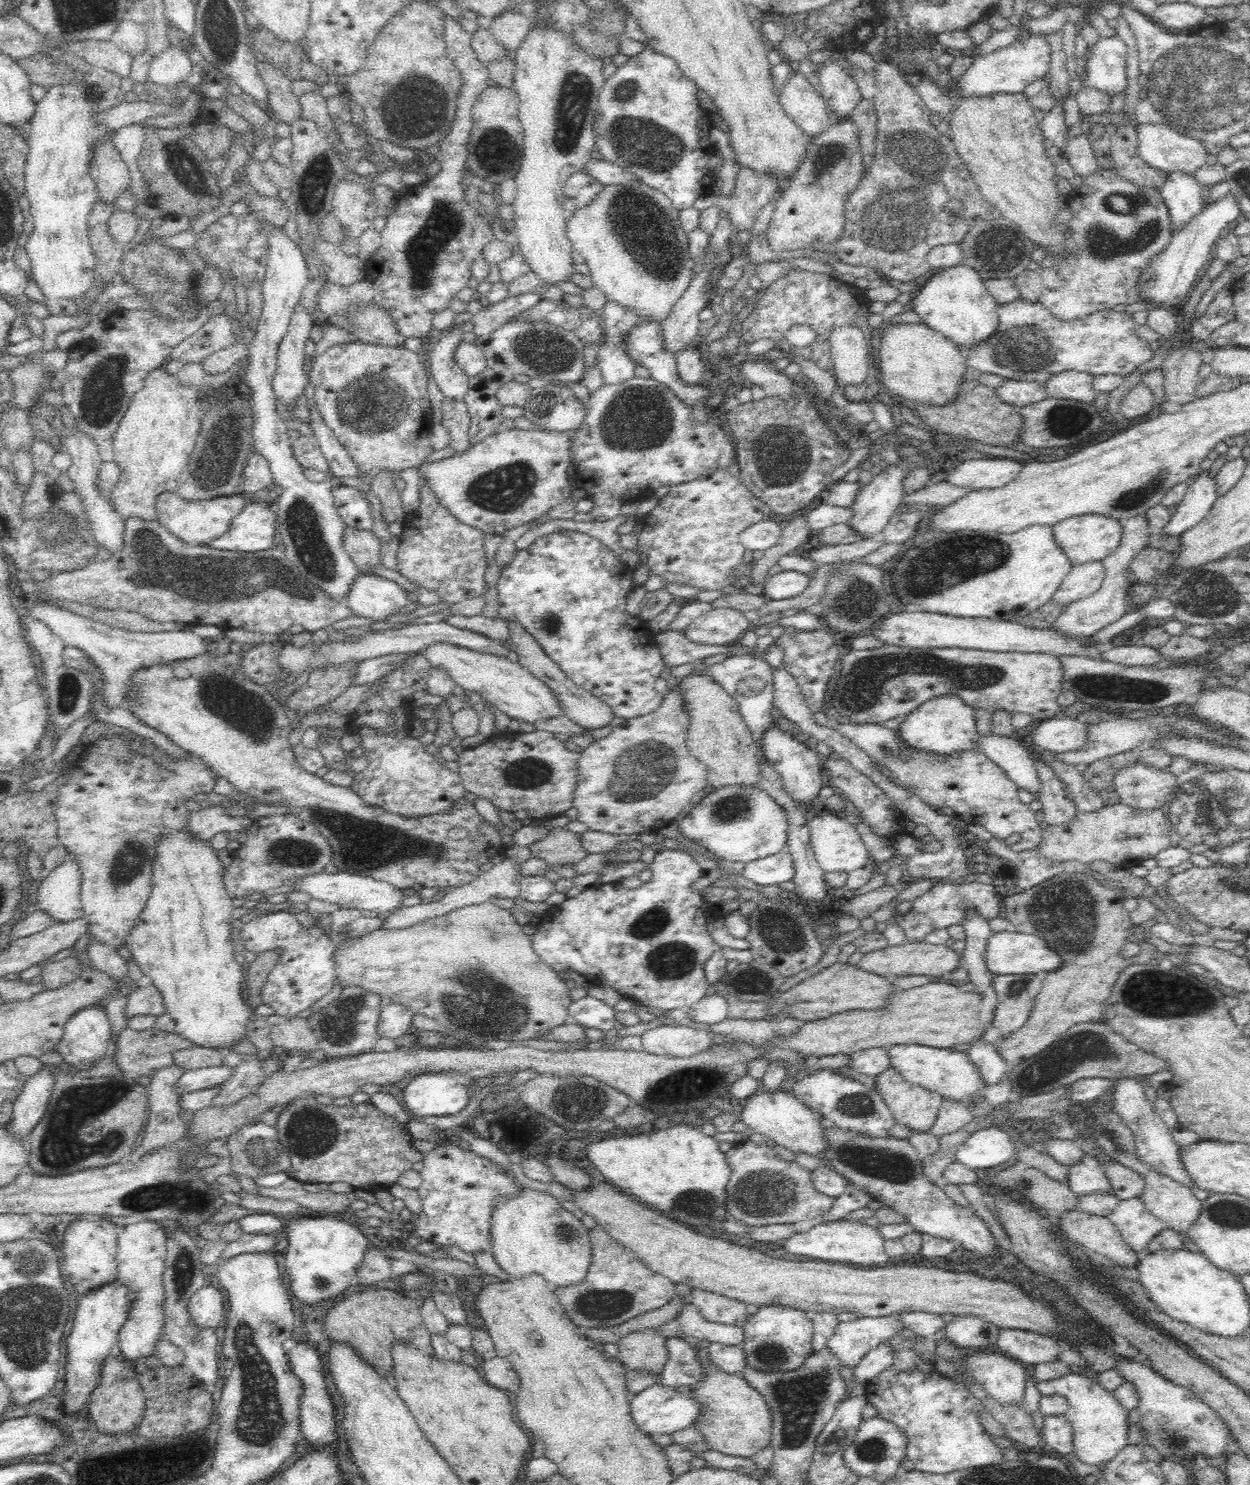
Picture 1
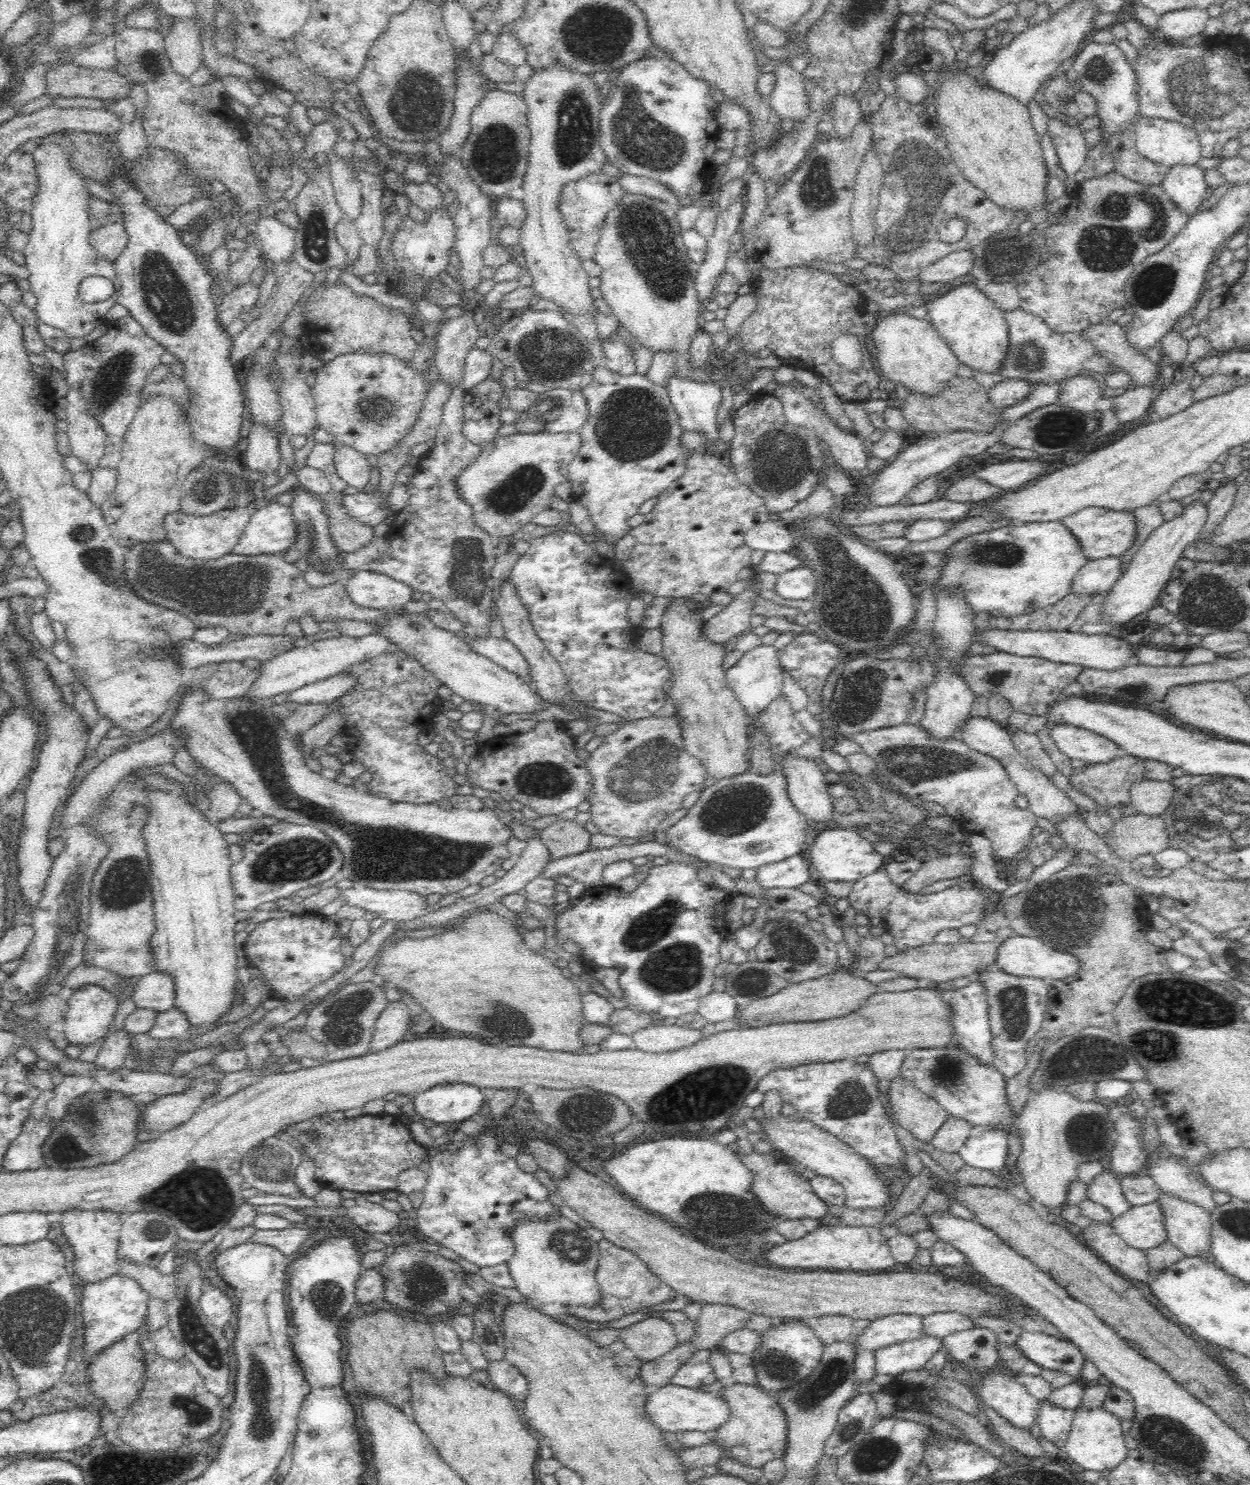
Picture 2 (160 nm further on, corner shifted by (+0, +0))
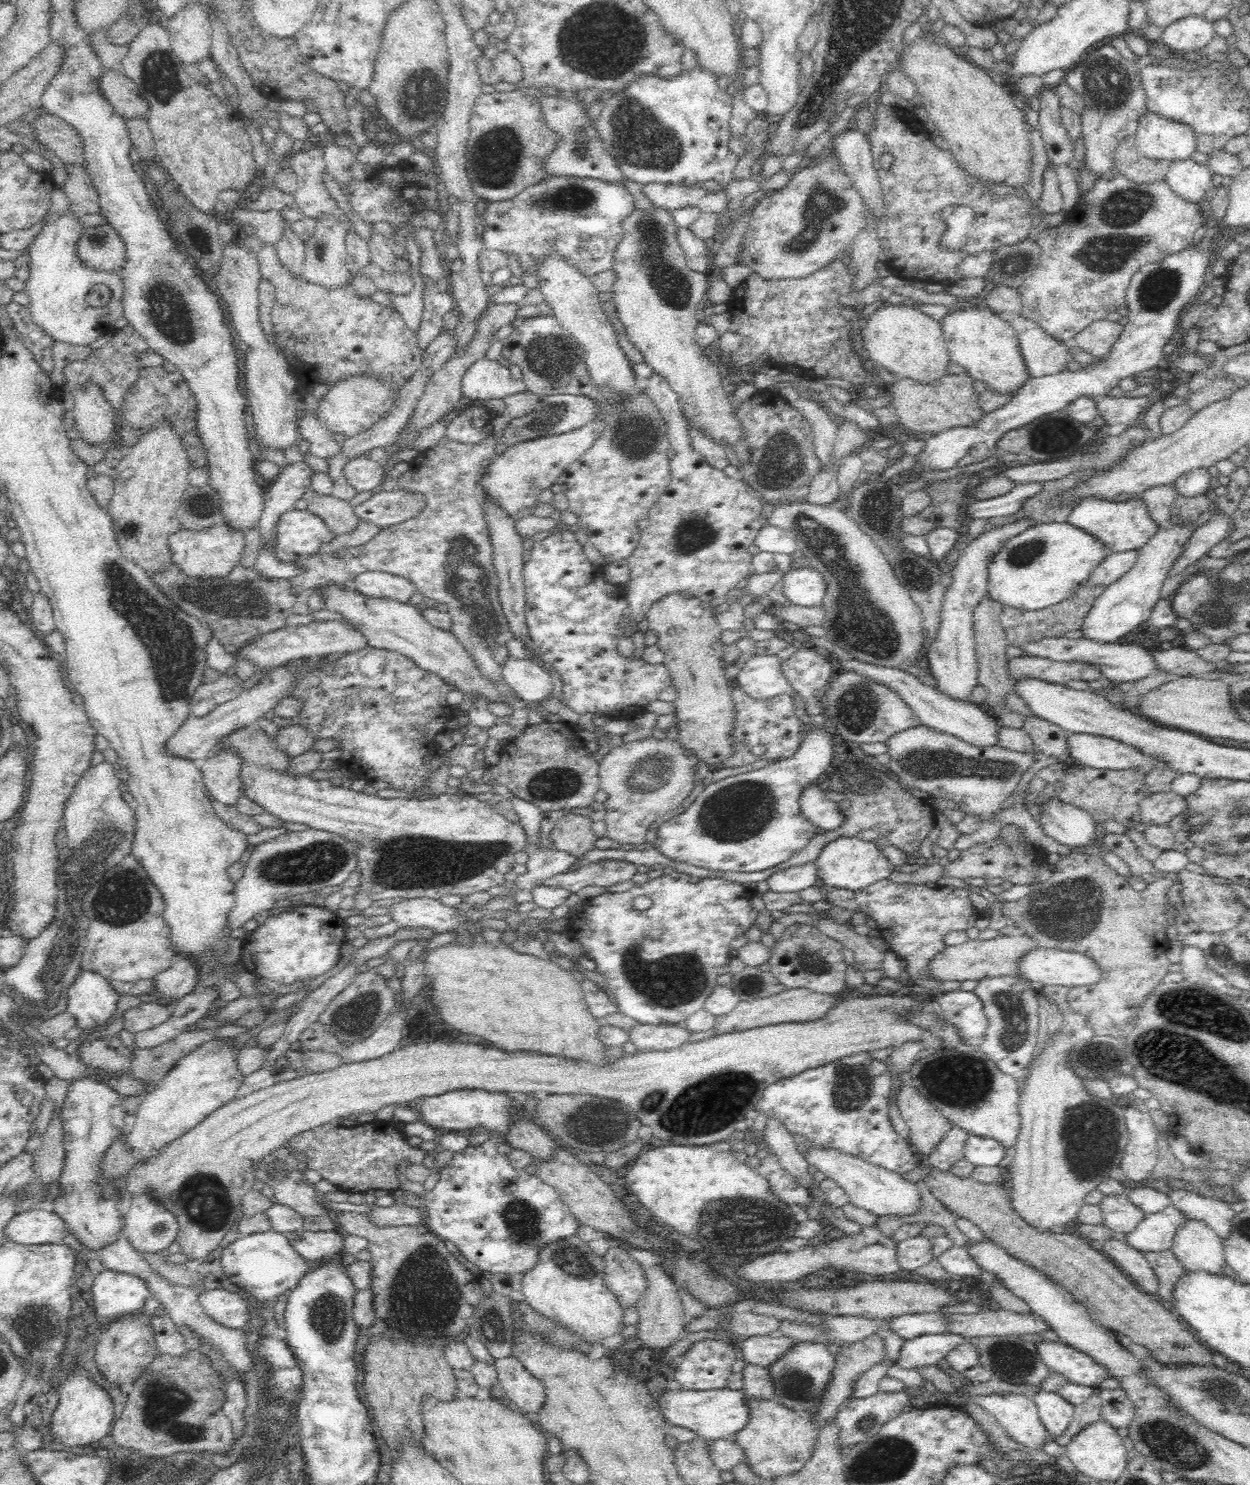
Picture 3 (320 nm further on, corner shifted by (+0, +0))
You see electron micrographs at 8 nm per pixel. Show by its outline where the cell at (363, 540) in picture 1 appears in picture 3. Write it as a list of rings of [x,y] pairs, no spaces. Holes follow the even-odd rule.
[[[311,489],[302,496],[302,500],[308,503],[307,511],[322,518],[336,535],[345,535],[363,524],[357,519],[354,507],[333,495],[320,495]]]

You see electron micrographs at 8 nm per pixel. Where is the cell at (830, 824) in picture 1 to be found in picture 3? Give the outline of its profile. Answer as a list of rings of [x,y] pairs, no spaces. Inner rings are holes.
[[[857,837],[839,838],[829,842],[815,862],[819,868],[819,886],[822,889],[832,887],[858,892],[875,882],[888,880],[892,876],[893,867],[882,854],[874,841],[868,842]]]

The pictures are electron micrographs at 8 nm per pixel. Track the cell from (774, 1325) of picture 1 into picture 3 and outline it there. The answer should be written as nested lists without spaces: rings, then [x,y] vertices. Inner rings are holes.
[[[801,1342],[768,1367],[775,1386],[775,1398],[796,1413],[818,1414],[825,1390],[833,1377],[836,1361],[832,1352],[820,1343]]]

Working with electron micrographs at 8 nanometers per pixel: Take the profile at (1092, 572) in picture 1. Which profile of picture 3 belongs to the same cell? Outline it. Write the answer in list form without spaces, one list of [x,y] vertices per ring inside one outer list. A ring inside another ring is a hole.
[[[1139,550],[1126,552],[1110,552],[1110,554],[1091,572],[1088,585],[1110,586],[1124,576],[1137,561]]]

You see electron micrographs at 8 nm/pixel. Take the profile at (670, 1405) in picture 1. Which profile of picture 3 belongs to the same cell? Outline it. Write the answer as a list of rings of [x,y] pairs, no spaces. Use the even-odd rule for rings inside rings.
[[[729,1387],[714,1390],[671,1390],[668,1388],[659,1400],[659,1410],[668,1426],[680,1426],[694,1432],[700,1439],[734,1440],[740,1430],[750,1423],[752,1411],[743,1389],[733,1390]]]

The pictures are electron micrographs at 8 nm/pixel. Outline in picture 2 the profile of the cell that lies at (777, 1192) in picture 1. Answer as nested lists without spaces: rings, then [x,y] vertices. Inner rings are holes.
[[[753,1151],[752,1154],[738,1153],[738,1155],[754,1174],[755,1182],[752,1183],[751,1191],[759,1203],[763,1205],[763,1208],[770,1210],[777,1216],[784,1216],[786,1219],[828,1218],[828,1204],[818,1198],[807,1179],[792,1172],[786,1163],[776,1159],[770,1153],[759,1154]]]

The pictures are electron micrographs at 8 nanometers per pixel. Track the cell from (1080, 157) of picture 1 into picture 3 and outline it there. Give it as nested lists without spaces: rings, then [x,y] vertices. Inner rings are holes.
[[[1044,86],[1036,93],[1039,98],[1039,132],[1047,157],[1054,166],[1067,165],[1072,160],[1073,146],[1061,122],[1061,102],[1054,87]]]

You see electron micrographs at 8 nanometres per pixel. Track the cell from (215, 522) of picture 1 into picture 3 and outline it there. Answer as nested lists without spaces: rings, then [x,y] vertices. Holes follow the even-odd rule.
[[[222,523],[220,526],[200,531],[180,529],[169,540],[171,559],[182,574],[196,581],[226,578],[239,565],[245,547],[245,535]]]

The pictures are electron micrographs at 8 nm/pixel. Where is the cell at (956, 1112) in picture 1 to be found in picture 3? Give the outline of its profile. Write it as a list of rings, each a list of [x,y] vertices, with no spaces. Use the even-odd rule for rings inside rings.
[[[953,1126],[933,1153],[928,1155],[932,1168],[949,1171],[959,1160],[964,1159],[964,1147],[968,1135],[964,1129]]]

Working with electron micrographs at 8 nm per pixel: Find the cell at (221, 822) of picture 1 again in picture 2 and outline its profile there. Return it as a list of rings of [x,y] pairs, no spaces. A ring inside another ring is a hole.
[[[214,775],[216,778],[210,779],[211,787],[208,790],[209,809],[204,813],[210,822],[216,824],[222,818],[234,817],[242,798],[229,782]]]

